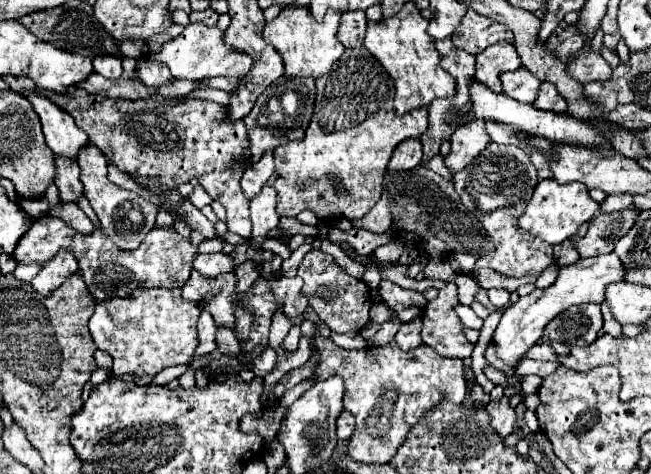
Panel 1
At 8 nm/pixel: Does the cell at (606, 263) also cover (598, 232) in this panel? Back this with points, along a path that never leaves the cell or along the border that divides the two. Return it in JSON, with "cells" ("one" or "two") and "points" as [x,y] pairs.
{"cells":"two","points":[[581,258],[600,256],[601,254],[608,254],[609,252],[614,251]]}

